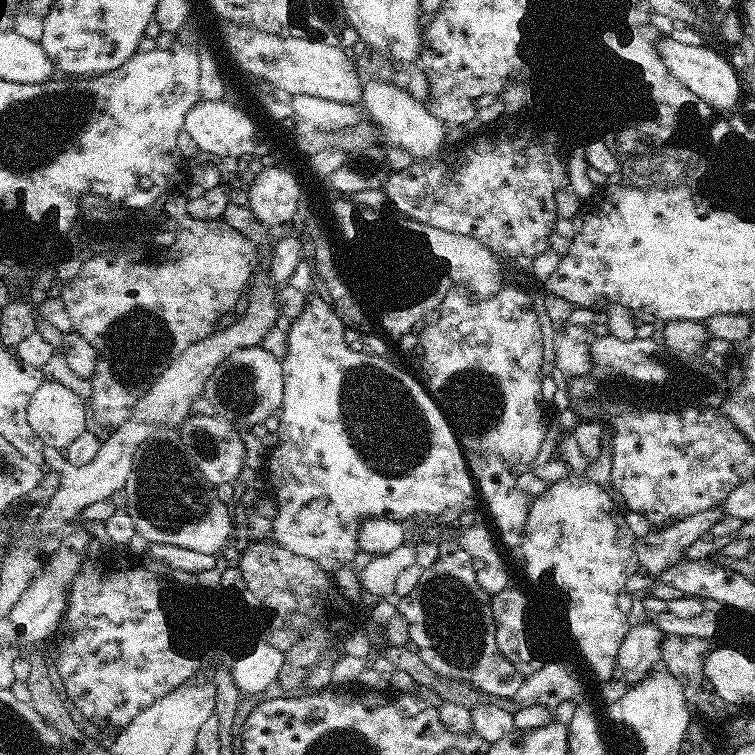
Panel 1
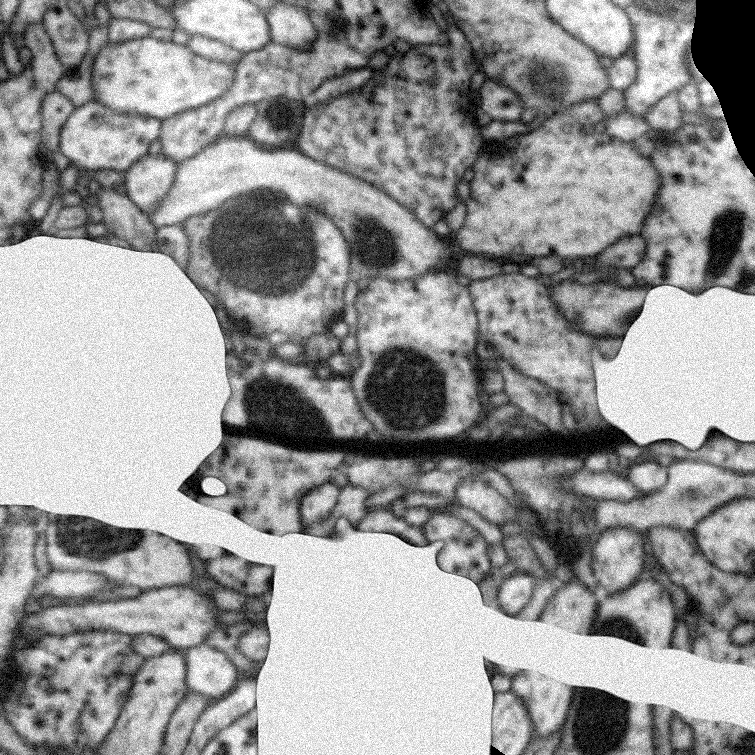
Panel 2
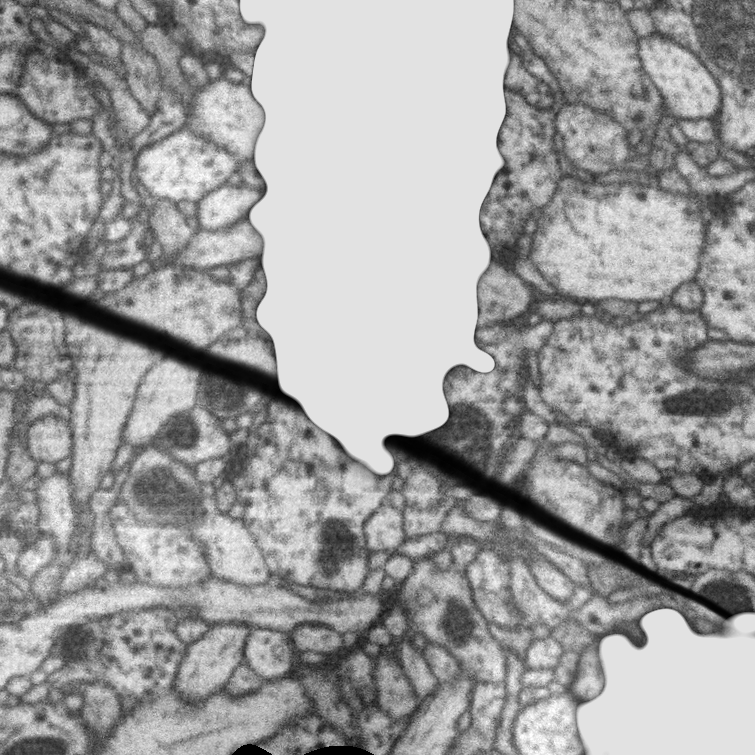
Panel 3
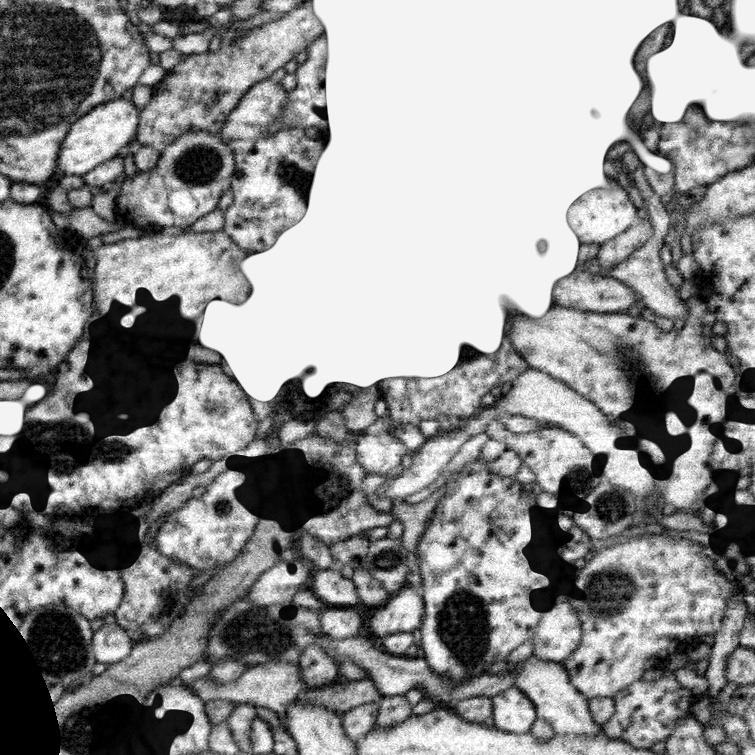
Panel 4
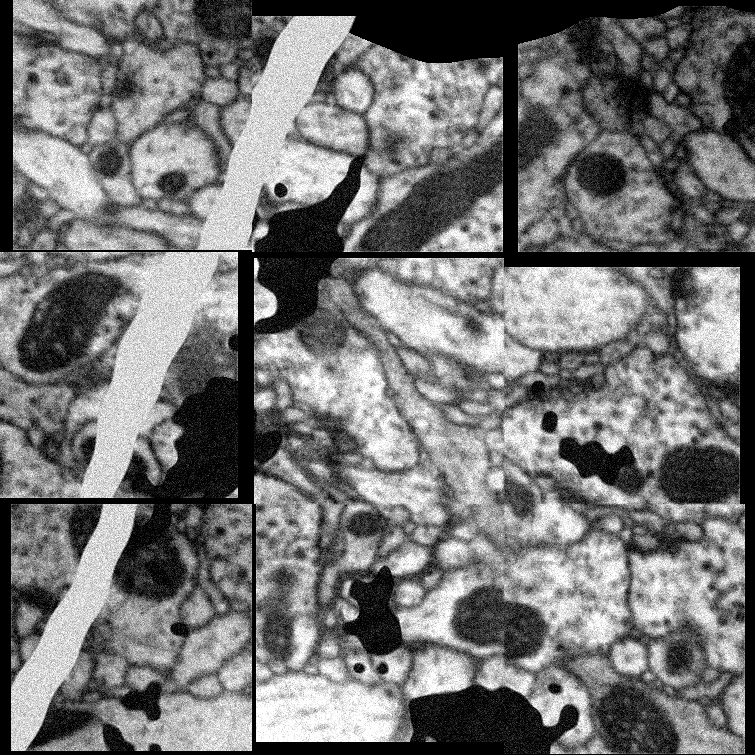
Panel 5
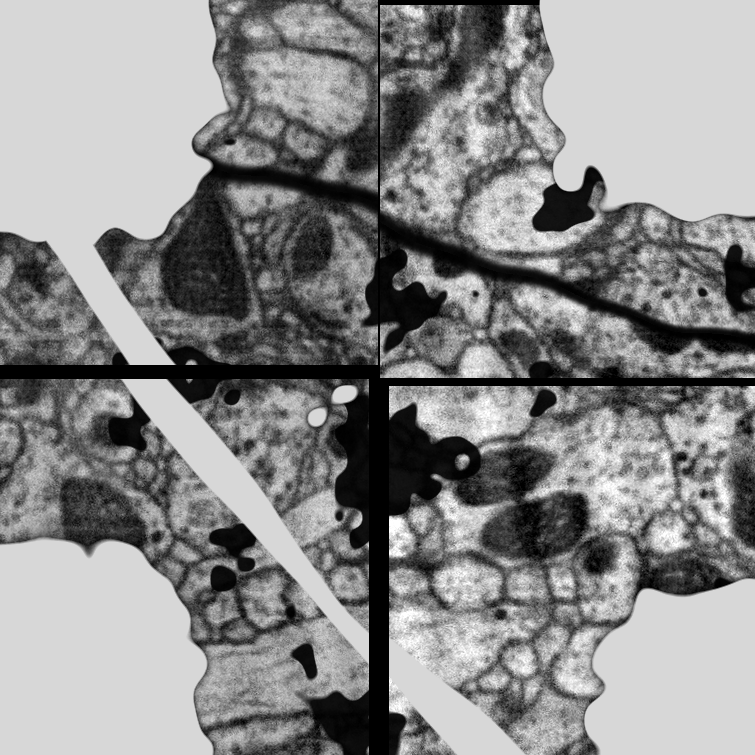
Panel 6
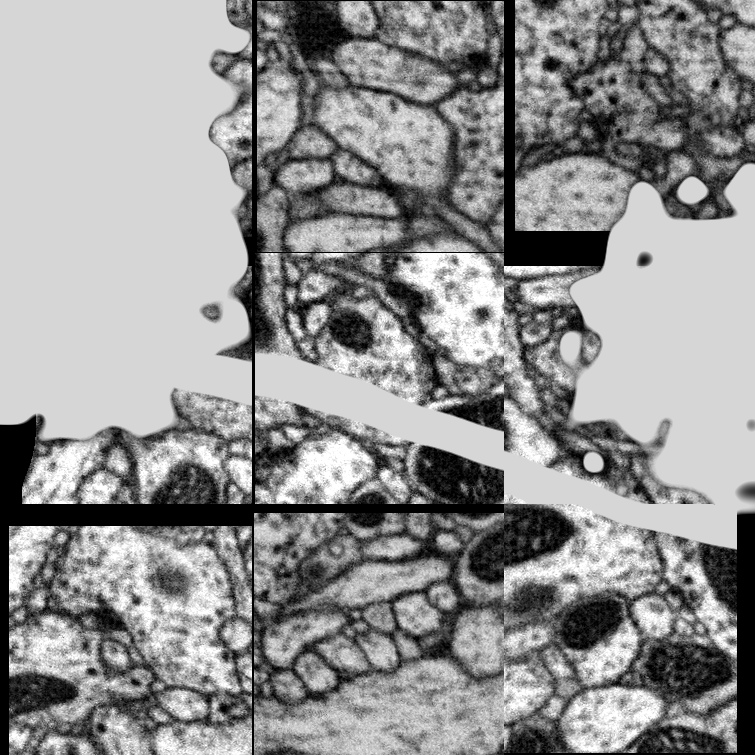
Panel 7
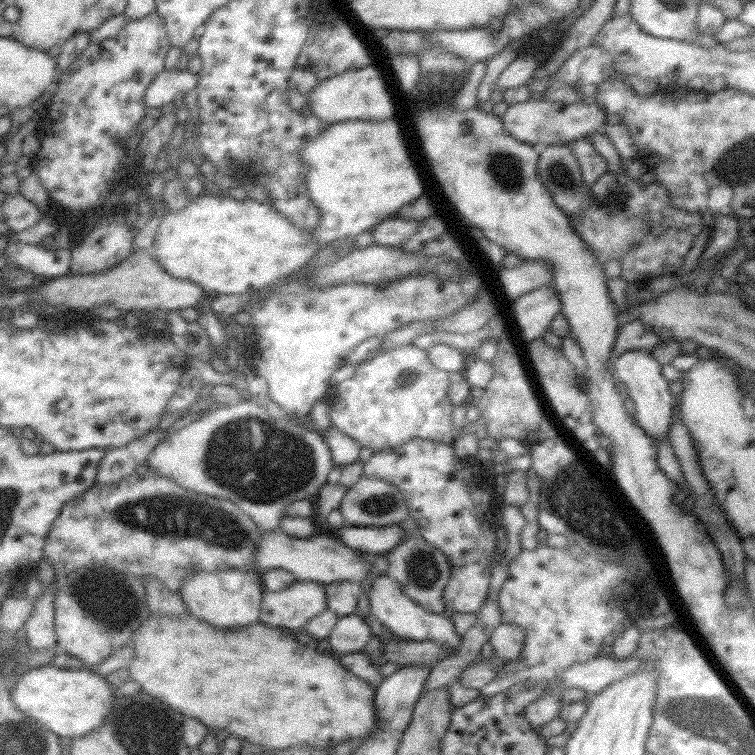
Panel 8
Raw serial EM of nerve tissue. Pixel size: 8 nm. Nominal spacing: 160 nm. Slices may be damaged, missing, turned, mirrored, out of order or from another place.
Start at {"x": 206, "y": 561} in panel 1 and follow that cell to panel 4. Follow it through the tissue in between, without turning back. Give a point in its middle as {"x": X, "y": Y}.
{"x": 743, "y": 667}

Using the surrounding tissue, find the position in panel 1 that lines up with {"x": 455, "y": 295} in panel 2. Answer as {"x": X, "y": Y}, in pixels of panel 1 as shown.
{"x": 538, "y": 335}

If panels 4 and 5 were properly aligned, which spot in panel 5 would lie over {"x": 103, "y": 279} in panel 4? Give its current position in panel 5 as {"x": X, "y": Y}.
{"x": 650, "y": 300}

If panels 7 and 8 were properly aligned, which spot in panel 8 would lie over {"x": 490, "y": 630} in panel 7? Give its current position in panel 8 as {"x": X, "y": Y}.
{"x": 229, "y": 607}

